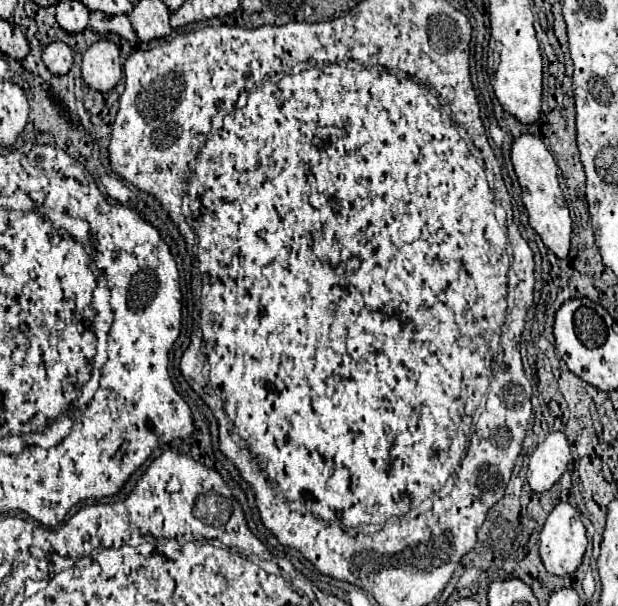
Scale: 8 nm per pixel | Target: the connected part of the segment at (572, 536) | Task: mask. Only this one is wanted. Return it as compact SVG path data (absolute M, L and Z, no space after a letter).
M561 500L551 510L551 514L545 520L543 530L539 532L539 554L541 554L541 560L547 568L547 572L557 574L557 576L567 576L567 574L575 572L585 554L585 546L587 546L587 536L585 536L585 526L581 522L579 510L573 508L569 502Z

